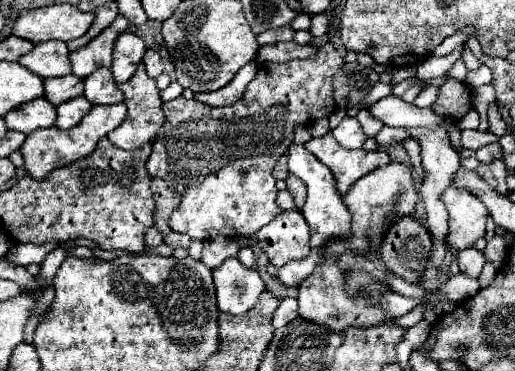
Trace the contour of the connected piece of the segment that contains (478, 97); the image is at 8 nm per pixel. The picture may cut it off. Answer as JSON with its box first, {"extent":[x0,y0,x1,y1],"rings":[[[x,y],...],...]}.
{"extent":[472,85,496,132],"rings":[[[482,85],[474,89],[472,104],[479,113],[480,124],[477,130],[480,132],[486,132],[489,129],[487,110],[492,103],[496,103],[496,93],[492,85]]]}

